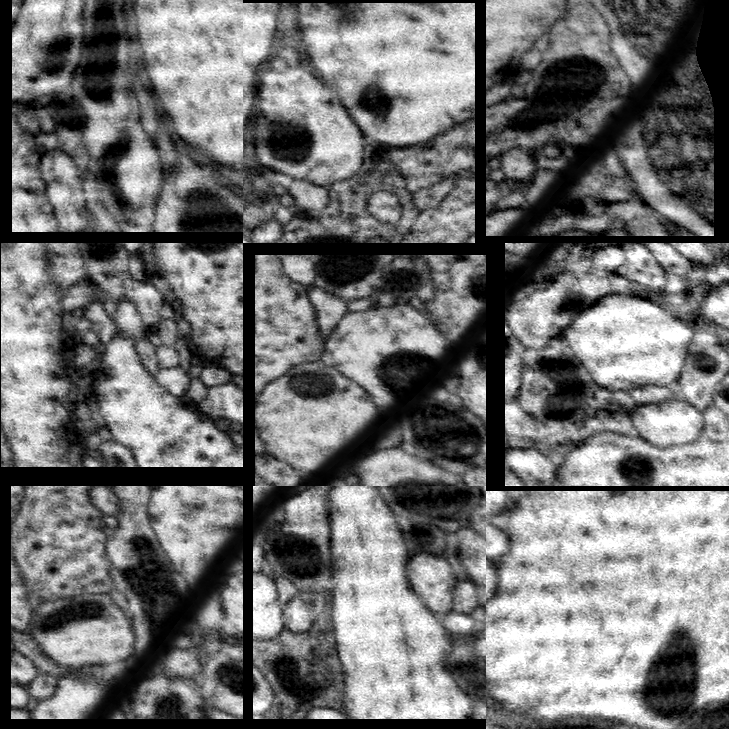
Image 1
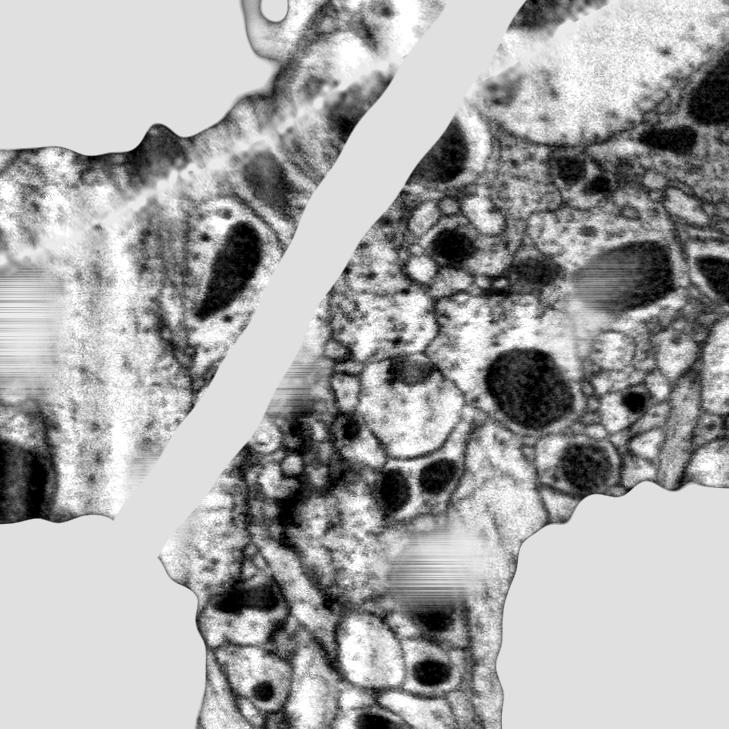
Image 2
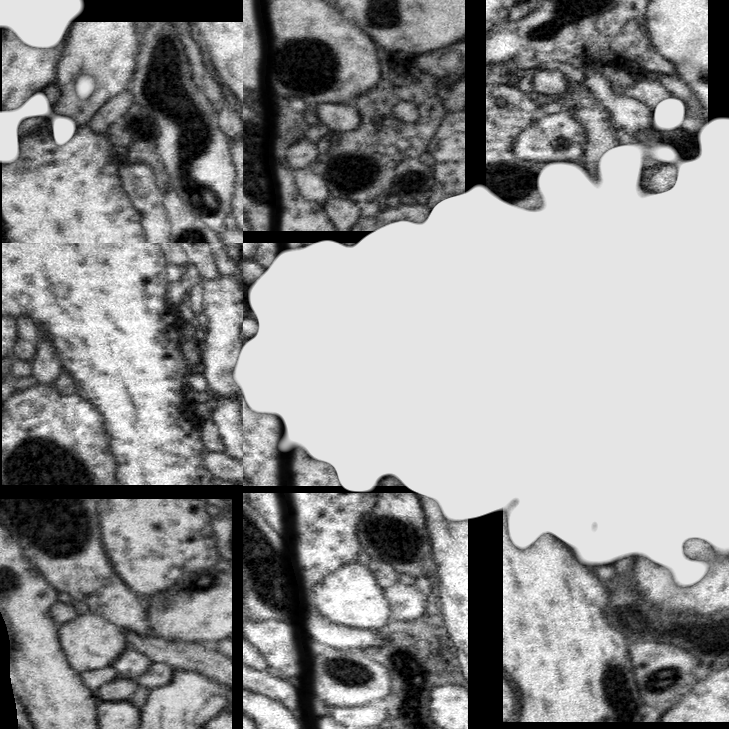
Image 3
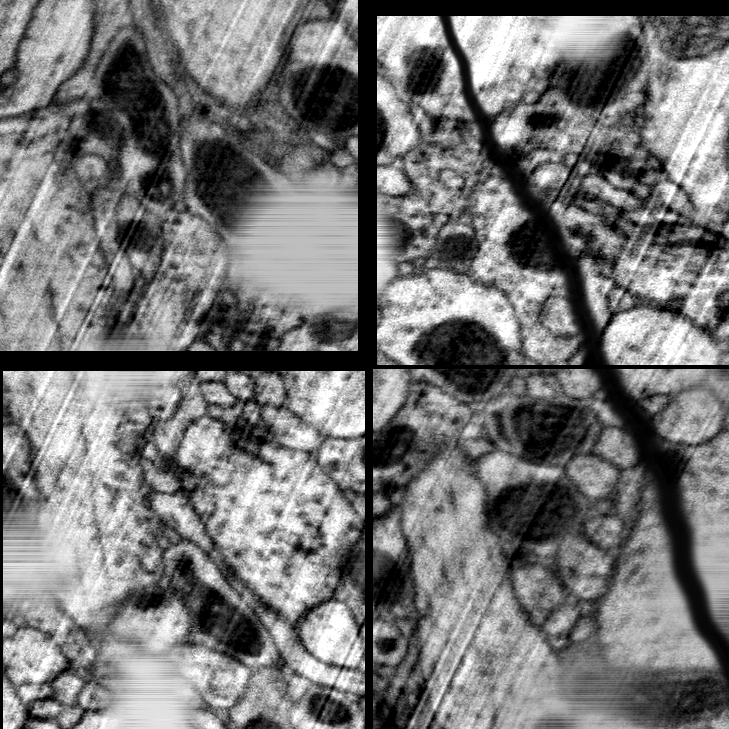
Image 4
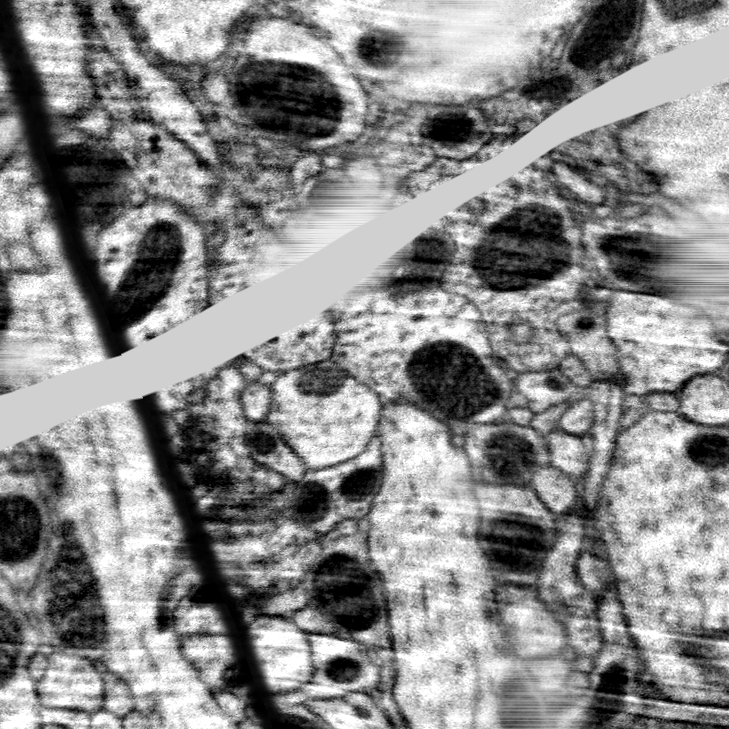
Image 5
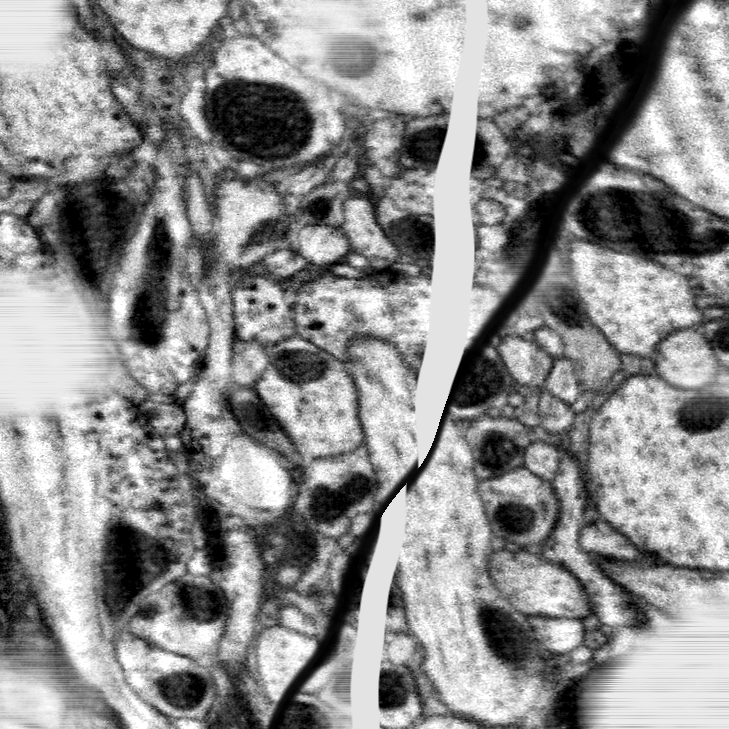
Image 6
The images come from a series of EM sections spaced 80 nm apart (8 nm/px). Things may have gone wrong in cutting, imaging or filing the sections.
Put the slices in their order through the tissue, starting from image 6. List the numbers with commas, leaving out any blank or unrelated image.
6, 5, 2, 4, 3, 1

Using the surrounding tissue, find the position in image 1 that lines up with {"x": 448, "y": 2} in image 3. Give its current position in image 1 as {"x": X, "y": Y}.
{"x": 433, "y": 97}

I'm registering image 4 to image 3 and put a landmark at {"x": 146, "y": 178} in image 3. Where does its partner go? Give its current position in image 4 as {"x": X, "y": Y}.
{"x": 98, "y": 164}

